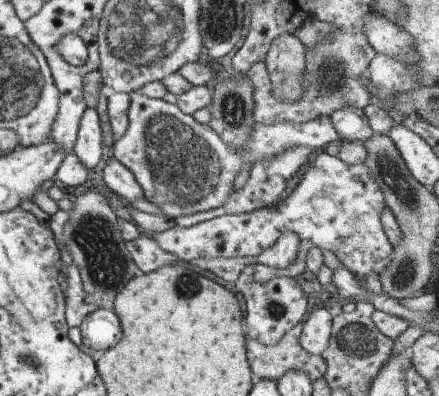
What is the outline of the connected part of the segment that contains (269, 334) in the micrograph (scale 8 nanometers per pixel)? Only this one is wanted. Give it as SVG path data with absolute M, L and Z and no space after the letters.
M247 265L237 277L235 286L245 298L245 334L249 339L271 346L303 320L307 312L307 294L303 292L293 277L273 277L267 282L254 279L254 266Z

